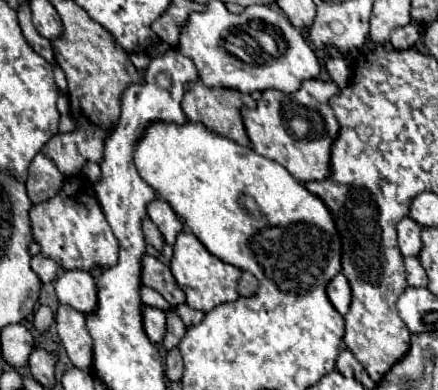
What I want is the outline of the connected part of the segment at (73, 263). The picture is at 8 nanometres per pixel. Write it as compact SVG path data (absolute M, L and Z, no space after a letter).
M68 177L54 199L34 205L30 223L34 239L42 247L40 253L52 257L64 269L90 271L94 265L114 265L118 259L118 241L94 197L92 183L84 177Z

